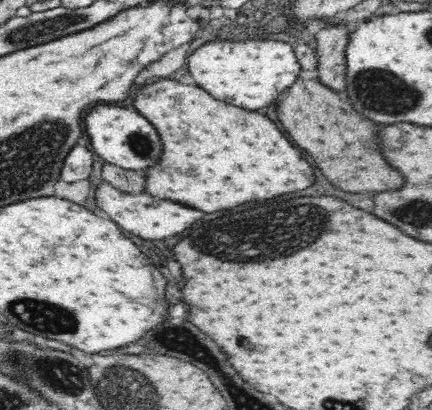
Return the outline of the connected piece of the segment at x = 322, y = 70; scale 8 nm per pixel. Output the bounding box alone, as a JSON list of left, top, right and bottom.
[314,21,349,91]

